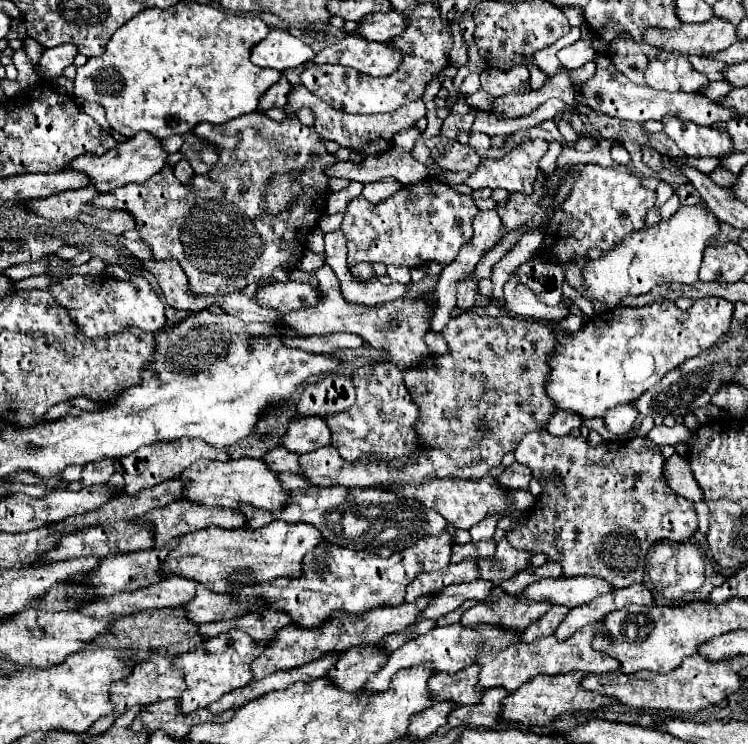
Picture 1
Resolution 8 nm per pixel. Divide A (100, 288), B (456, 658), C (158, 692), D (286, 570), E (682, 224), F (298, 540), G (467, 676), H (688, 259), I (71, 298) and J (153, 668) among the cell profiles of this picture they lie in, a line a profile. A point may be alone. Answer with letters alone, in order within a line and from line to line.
A I
B
C J
D F
E H
G

